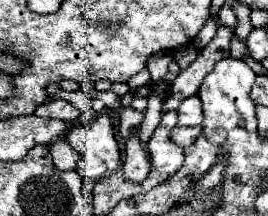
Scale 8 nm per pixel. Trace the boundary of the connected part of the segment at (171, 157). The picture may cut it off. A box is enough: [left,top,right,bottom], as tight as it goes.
[142,112,184,192]

